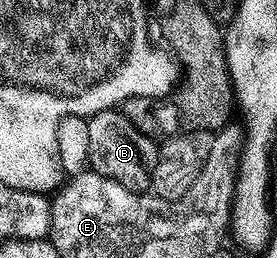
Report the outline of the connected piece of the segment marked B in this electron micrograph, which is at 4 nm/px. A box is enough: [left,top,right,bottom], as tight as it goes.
[87,110,159,193]

